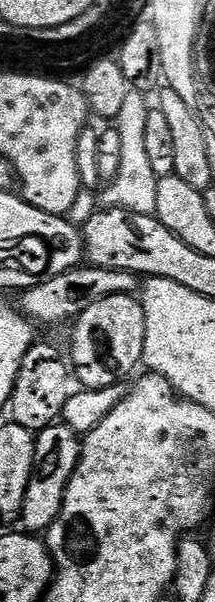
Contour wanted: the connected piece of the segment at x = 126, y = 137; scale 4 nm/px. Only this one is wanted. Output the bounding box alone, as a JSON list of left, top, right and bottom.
[103,92,158,215]

